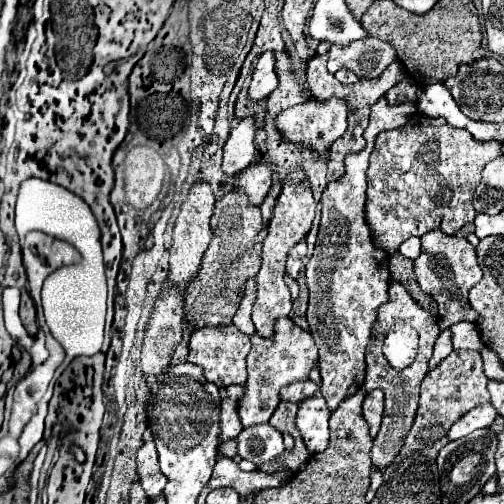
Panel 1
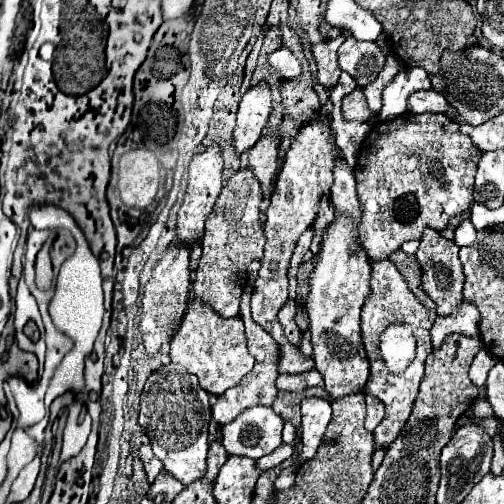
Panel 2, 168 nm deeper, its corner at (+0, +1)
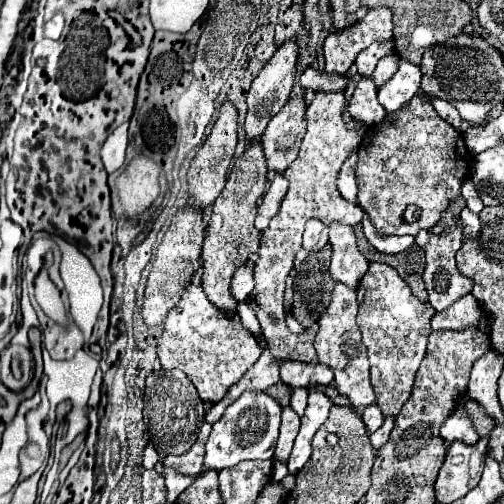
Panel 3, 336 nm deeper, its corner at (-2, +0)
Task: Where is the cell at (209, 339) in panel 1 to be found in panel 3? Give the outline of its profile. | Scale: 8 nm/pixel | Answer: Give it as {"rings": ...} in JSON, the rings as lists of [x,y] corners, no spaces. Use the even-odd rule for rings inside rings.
{"rings":[[[190,284],[178,304],[166,314],[164,332],[156,346],[164,370],[182,370],[196,386],[204,402],[220,402],[230,386],[260,358],[262,348],[256,338],[242,328],[234,310],[216,308],[204,294],[202,284]]]}

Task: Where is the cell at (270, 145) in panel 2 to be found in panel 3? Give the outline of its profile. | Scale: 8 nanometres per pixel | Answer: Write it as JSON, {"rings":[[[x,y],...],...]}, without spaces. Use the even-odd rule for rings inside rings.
{"rings":[[[294,96],[268,122],[262,134],[262,148],[270,170],[284,172],[296,160],[302,136],[306,132],[306,102],[304,96]]]}

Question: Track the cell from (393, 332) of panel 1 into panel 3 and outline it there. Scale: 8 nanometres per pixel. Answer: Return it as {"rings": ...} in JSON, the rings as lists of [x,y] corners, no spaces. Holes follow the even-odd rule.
{"rings":[[[372,262],[366,276],[358,284],[358,328],[362,342],[368,348],[370,380],[376,394],[376,404],[384,416],[398,416],[402,404],[412,394],[416,370],[426,354],[428,334],[432,332],[430,320],[436,310],[422,304],[408,288],[408,284],[388,264]]]}

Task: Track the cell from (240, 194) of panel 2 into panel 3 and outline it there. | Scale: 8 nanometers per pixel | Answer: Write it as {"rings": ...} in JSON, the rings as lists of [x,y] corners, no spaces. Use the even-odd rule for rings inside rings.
{"rings":[[[254,140],[250,148],[236,158],[224,190],[214,200],[214,210],[202,248],[202,270],[204,270],[202,286],[208,300],[218,308],[236,310],[238,304],[230,296],[230,278],[234,270],[260,248],[260,230],[254,228],[254,218],[256,218],[256,200],[266,192],[266,182],[268,182],[266,174],[268,168],[266,168],[266,158],[262,156],[262,144],[260,140]]]}

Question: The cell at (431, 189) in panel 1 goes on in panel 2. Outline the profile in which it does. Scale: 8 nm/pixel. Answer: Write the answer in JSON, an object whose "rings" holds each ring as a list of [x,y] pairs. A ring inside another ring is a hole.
{"rings":[[[402,113],[400,117],[376,123],[370,135],[360,147],[360,157],[354,167],[356,173],[356,191],[362,205],[360,217],[360,243],[366,249],[368,257],[378,261],[386,259],[390,253],[402,247],[402,243],[420,239],[426,227],[442,231],[448,221],[456,215],[462,215],[472,209],[474,197],[474,175],[478,171],[478,161],[484,151],[480,151],[472,139],[460,133],[458,125],[442,113]]]}

